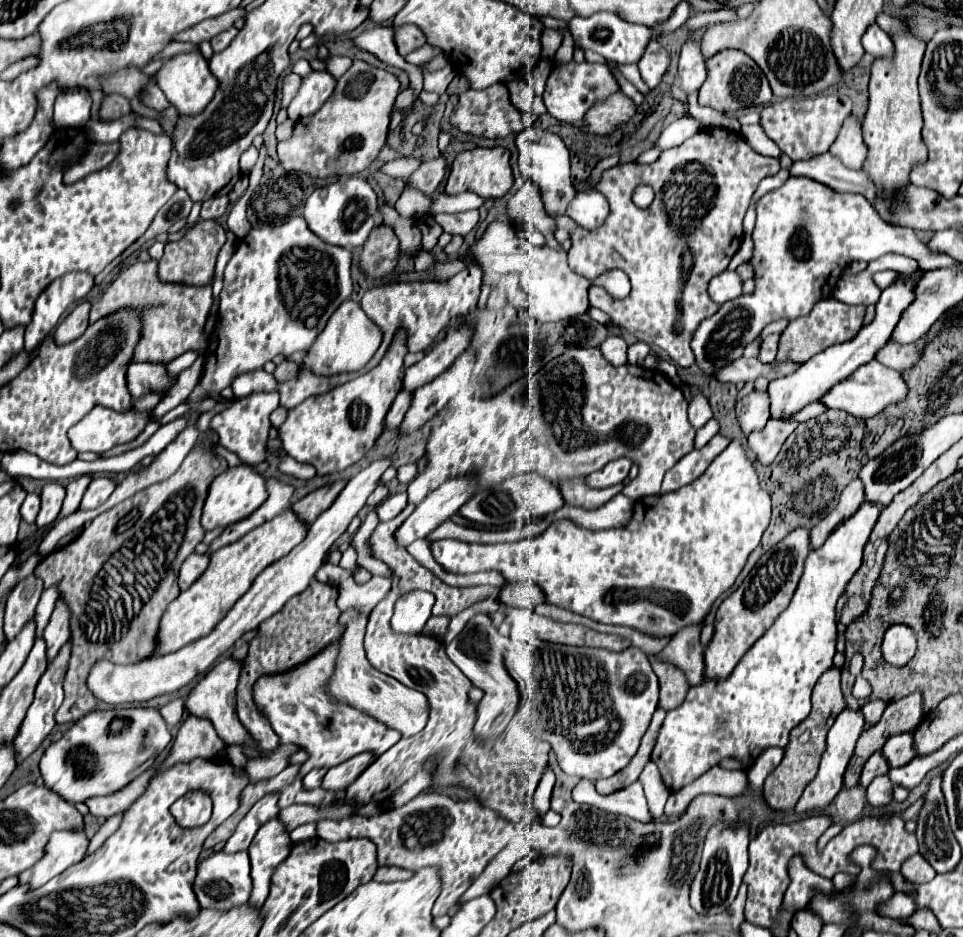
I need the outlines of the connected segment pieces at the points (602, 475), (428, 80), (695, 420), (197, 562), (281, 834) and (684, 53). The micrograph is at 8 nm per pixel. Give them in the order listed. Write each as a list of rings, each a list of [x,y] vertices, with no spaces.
[[[615,459],[611,463],[607,463],[603,469],[591,473],[587,477],[587,483],[593,485],[593,487],[611,487],[615,483],[623,483],[625,477],[629,475],[629,469],[631,469],[633,461],[629,459]]]
[[[447,65],[445,69],[433,71],[433,73],[425,73],[423,77],[423,89],[425,91],[433,91],[437,95],[443,95],[451,83],[451,79],[455,77],[455,69],[453,65]]]
[[[697,387],[693,389],[693,393],[695,393],[695,397],[693,397],[691,405],[689,405],[689,421],[691,421],[691,425],[695,429],[699,429],[713,417],[713,413],[711,413],[711,407],[709,407],[707,399],[703,397],[703,393]]]
[[[189,555],[183,565],[181,565],[181,571],[179,571],[179,587],[181,591],[189,589],[203,573],[205,569],[209,567],[209,555]]]
[[[275,817],[269,823],[265,823],[251,847],[249,847],[249,857],[251,857],[251,877],[253,877],[253,891],[251,891],[251,899],[249,905],[253,907],[261,907],[269,895],[269,883],[271,883],[271,875],[277,869],[279,863],[283,863],[289,853],[291,853],[291,839],[289,835],[283,831],[281,821]]]
[[[687,39],[679,53],[679,85],[685,93],[697,91],[707,77],[705,57],[701,53],[701,43]]]

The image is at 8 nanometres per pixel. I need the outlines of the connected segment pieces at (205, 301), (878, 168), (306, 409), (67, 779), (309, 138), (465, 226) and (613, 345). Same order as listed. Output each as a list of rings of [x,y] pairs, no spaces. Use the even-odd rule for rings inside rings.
[[[147,261],[147,263],[135,263],[127,267],[123,273],[119,273],[119,277],[109,285],[103,297],[93,303],[89,323],[99,321],[99,317],[117,313],[119,309],[135,309],[143,325],[141,325],[141,337],[135,345],[133,361],[167,363],[175,355],[183,355],[187,351],[197,351],[201,355],[205,353],[207,337],[203,333],[203,325],[209,315],[211,303],[213,303],[211,285],[195,289],[187,285],[161,283],[157,279],[157,261]]]
[[[911,27],[889,33],[895,53],[891,59],[879,57],[871,65],[869,81],[869,109],[863,121],[863,139],[867,145],[867,159],[863,171],[891,195],[895,189],[901,189],[909,183],[909,171],[915,163],[927,159],[927,147],[921,139],[921,107],[919,107],[919,89],[917,77],[921,71],[921,59],[925,53],[925,41],[917,39]]]
[[[397,333],[383,361],[369,373],[331,389],[325,395],[315,395],[301,405],[289,409],[285,423],[279,427],[283,449],[299,463],[309,463],[319,475],[329,475],[357,463],[381,437],[383,417],[397,393],[403,389],[403,357],[407,355],[405,333]]]
[[[129,707],[91,711],[45,751],[41,759],[41,775],[45,787],[59,793],[65,801],[85,803],[91,797],[105,797],[127,787],[155,763],[169,741],[171,733],[157,709]]]
[[[353,61],[347,73],[337,81],[333,95],[325,105],[311,117],[299,119],[295,123],[293,135],[277,145],[277,157],[285,171],[301,171],[309,177],[331,177],[335,173],[357,175],[371,165],[379,155],[387,139],[389,113],[393,101],[399,93],[399,81],[395,75],[369,67],[363,61]],[[345,155],[345,167],[341,171],[331,171],[327,167],[329,159]]]
[[[465,211],[465,213],[455,213],[455,215],[435,215],[437,223],[443,227],[445,233],[449,235],[467,235],[479,221],[479,211]]]
[[[615,335],[607,337],[607,339],[601,343],[601,353],[603,353],[603,357],[605,357],[611,365],[615,365],[615,367],[627,363],[627,343],[625,343],[621,337],[615,337]]]

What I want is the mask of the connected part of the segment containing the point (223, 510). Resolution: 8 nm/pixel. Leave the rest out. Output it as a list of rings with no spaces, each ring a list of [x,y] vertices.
[[[249,465],[227,469],[209,487],[209,495],[207,495],[207,501],[203,507],[201,525],[205,531],[211,531],[215,527],[229,527],[239,519],[247,519],[259,505],[263,505],[267,495],[269,493],[267,493],[263,477],[257,471],[253,471]]]

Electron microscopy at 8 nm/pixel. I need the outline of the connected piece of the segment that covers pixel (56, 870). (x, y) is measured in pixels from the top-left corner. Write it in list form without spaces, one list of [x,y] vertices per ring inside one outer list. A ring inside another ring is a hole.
[[[57,831],[47,843],[45,855],[27,871],[19,875],[19,885],[39,889],[49,879],[61,875],[67,867],[79,863],[89,845],[85,831]]]

